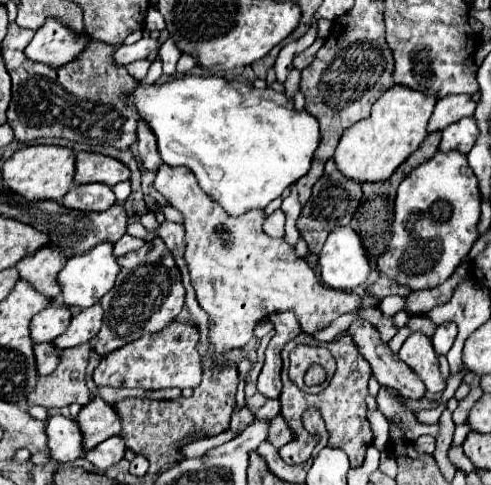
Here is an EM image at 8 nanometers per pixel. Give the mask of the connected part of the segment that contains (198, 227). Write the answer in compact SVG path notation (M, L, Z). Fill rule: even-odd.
M160 166L154 188L184 216L186 262L198 304L208 312L210 332L208 356L242 348L252 336L258 320L276 312L294 312L300 328L308 334L326 328L342 314L360 310L360 296L346 290L324 288L306 260L294 254L284 238L270 238L262 230L264 212L254 208L240 216L226 214L220 204L206 196L188 168Z

